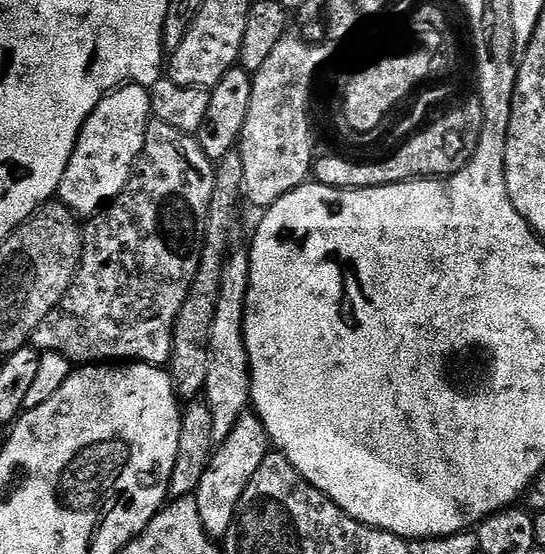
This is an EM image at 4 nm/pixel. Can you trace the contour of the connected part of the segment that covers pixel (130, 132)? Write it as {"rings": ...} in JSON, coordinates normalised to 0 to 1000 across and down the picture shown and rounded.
{"rings":[[[224,152],[189,173],[180,191],[161,209],[128,278],[121,314],[114,314],[108,366],[117,368],[147,394],[167,394],[235,334],[255,289],[272,226],[281,215],[273,161],[261,152]]]}

